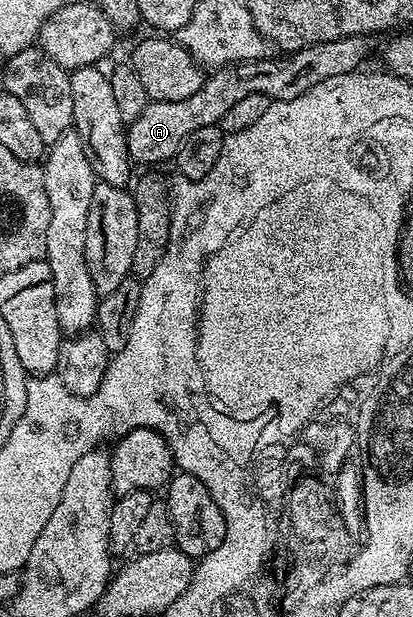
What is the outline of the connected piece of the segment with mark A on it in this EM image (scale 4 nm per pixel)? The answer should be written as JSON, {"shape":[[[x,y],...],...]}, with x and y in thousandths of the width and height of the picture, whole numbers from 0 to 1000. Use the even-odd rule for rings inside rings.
{"shape":[[[835,58],[814,62],[804,68],[775,68],[743,78],[705,83],[700,88],[685,89],[692,91],[685,97],[654,97],[656,94],[598,97],[593,104],[559,104],[525,112],[516,120],[501,122],[492,128],[484,146],[475,146],[475,152],[465,152],[465,159],[436,159],[436,165],[375,162],[349,178],[349,185],[339,185],[339,191],[329,191],[310,203],[305,229],[317,261],[327,267],[363,266],[354,269],[383,269],[373,266],[392,266],[400,259],[402,264],[419,261],[436,237],[446,237],[446,224],[455,224],[455,217],[484,211],[484,204],[535,203],[542,185],[552,185],[554,175],[571,172],[571,165],[581,165],[581,159],[600,159],[600,152],[639,152],[654,164],[695,162],[736,152],[736,146],[755,146],[755,139],[765,139],[765,133],[787,133],[792,126],[814,126],[814,120],[864,117],[879,109],[877,96],[896,84],[896,68],[901,68],[896,58]]]}

